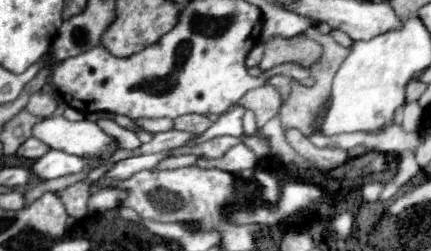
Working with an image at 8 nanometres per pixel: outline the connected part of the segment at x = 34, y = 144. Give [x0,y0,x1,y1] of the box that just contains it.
[18,138,50,158]

